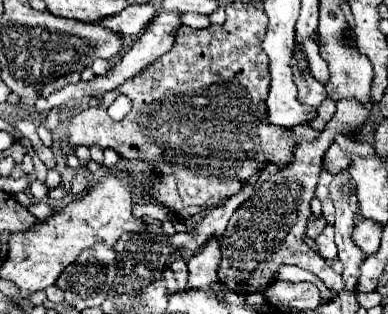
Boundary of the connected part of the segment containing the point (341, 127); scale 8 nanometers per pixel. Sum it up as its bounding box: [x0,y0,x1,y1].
[218,100,368,296]

